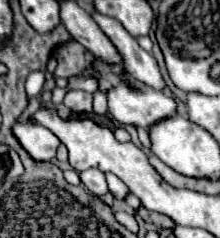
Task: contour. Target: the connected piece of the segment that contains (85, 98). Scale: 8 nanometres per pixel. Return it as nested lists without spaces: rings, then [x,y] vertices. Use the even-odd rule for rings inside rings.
[[[71,90],[65,96],[65,106],[71,108],[75,114],[91,112],[91,104],[93,104],[93,96],[83,90]]]

